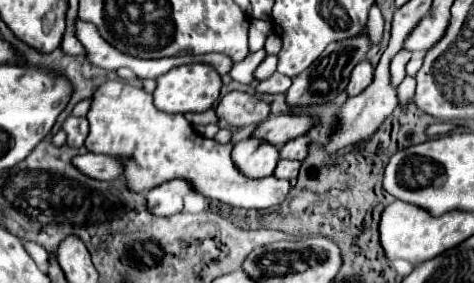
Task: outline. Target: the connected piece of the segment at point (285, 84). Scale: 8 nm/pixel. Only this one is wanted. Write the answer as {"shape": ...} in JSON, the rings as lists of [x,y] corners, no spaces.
{"shape":[[[274,72],[268,80],[264,80],[262,84],[258,84],[256,92],[258,94],[284,94],[292,84],[292,78],[280,74],[280,72]]]}

